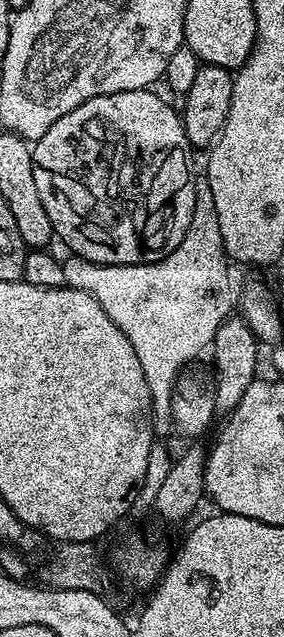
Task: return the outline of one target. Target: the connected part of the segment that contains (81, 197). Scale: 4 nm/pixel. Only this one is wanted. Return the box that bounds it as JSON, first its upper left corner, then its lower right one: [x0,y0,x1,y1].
[33,89,194,266]

